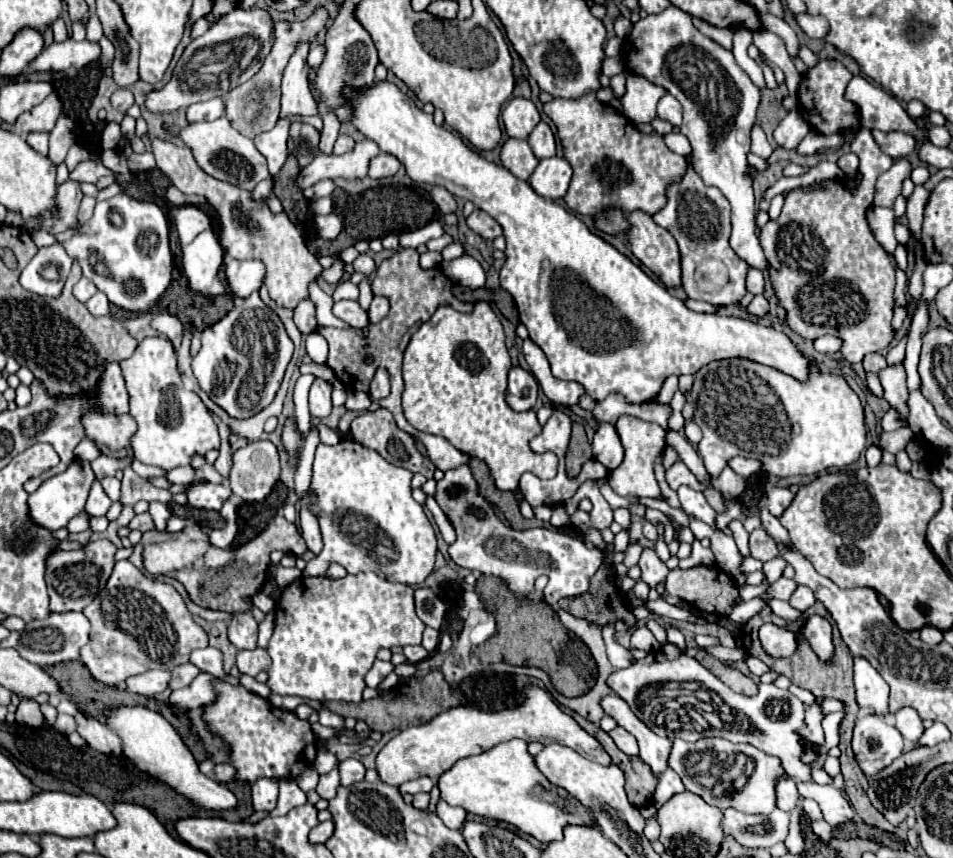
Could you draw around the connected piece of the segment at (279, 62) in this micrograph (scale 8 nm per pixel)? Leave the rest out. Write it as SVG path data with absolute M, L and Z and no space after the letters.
M316 9L312 17L308 17L306 21L302 23L286 23L286 21L280 21L280 23L274 23L274 47L270 51L270 55L266 57L262 69L252 77L248 79L244 85L232 89L228 95L226 95L226 117L230 119L232 127L246 135L248 139L254 139L256 135L264 133L264 131L270 131L276 121L280 119L280 81L282 81L282 71L290 59L290 55L294 53L296 49L296 43L298 41L312 41L316 37L316 33L326 25L328 21L328 13L324 9Z

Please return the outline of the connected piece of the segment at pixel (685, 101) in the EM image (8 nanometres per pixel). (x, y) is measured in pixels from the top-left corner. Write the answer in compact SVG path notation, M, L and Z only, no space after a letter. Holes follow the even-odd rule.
M674 5L666 7L666 11L662 11L662 15L648 15L634 25L632 33L626 39L624 63L630 69L634 69L636 73L644 75L648 81L662 85L670 95L674 95L682 103L684 123L680 125L680 131L688 137L688 141L692 145L690 163L696 169L696 173L704 179L704 183L718 187L732 205L730 247L748 265L752 265L756 269L766 269L768 263L766 263L766 257L762 253L760 241L756 237L756 223L754 223L754 209L756 209L754 203L756 203L756 199L754 199L754 193L752 193L752 179L746 177L746 167L748 167L746 153L750 151L750 127L754 125L754 119L756 119L756 109L758 109L758 103L760 103L760 89L754 87L754 83L746 75L746 71L740 69L732 51L726 51L722 45L718 45L710 37L702 35L694 27L692 17L688 13L684 13L682 9L674 7ZM710 117L714 119L714 125L718 129L724 129L724 125L730 119L730 127L726 127L726 135L722 135L722 139L718 139L718 143L714 143L714 135L710 135Z

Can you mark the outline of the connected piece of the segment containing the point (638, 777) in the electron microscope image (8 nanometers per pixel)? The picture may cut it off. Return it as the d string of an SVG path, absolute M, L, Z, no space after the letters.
M570 713L576 723L588 731L590 735L594 735L594 739L598 739L598 743L602 743L602 747L606 749L606 753L610 755L612 763L618 765L624 775L626 775L626 795L630 799L630 803L634 807L644 807L652 801L652 793L654 793L654 787L656 787L656 775L652 773L652 769L640 759L640 757L628 757L626 753L622 753L614 741L610 739L610 735L606 731L602 731L600 727L592 725L588 719L580 717L578 713Z

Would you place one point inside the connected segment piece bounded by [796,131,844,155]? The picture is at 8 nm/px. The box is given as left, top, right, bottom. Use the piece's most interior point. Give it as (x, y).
(811, 143)

